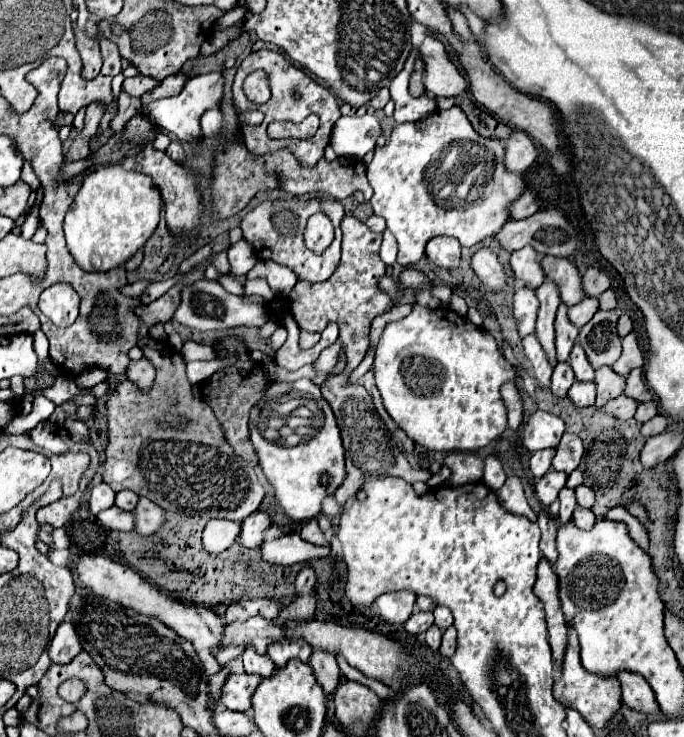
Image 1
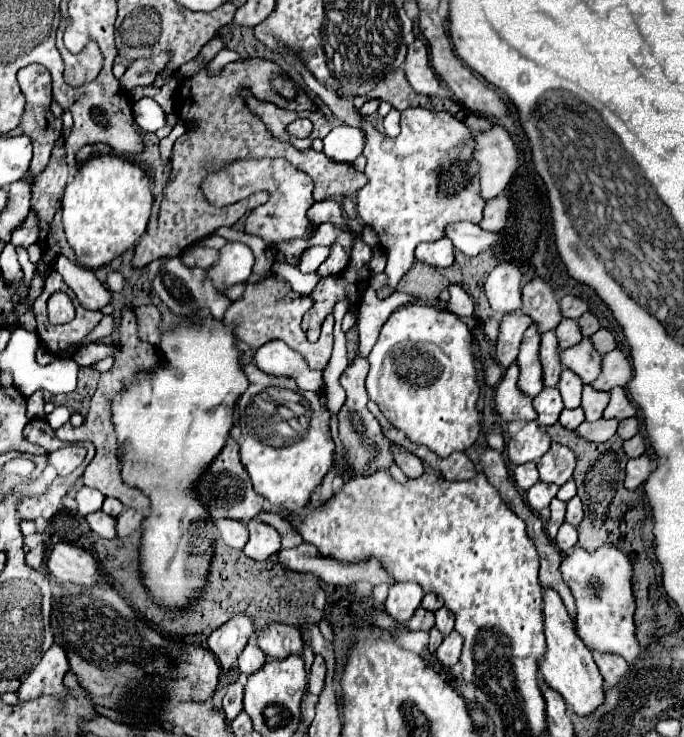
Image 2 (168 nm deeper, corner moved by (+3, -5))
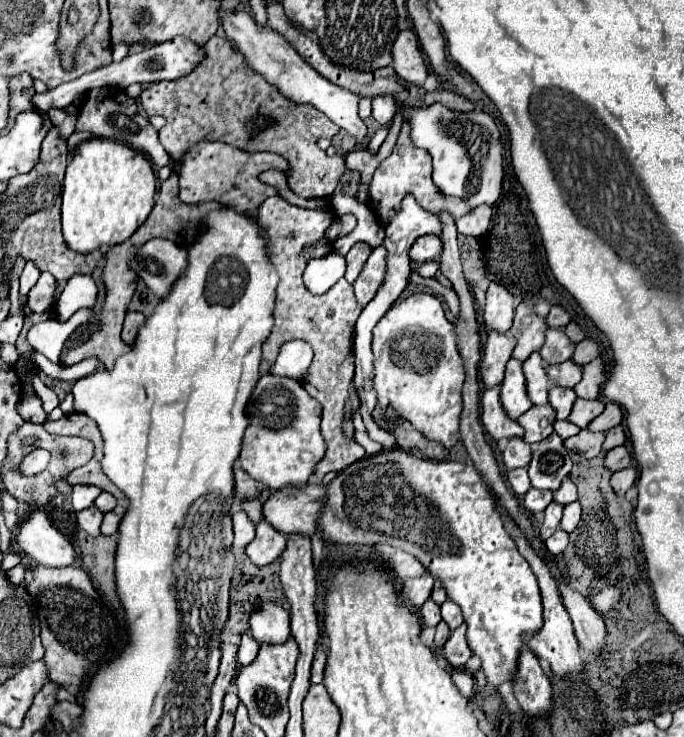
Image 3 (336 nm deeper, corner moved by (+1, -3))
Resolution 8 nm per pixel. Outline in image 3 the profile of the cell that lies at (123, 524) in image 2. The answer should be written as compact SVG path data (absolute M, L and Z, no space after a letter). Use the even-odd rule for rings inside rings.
M118 504L114 510L110 510L108 514L104 514L104 520L102 520L100 532L102 532L104 536L112 536L112 534L116 534L118 524L120 524L124 512L126 512L126 504Z

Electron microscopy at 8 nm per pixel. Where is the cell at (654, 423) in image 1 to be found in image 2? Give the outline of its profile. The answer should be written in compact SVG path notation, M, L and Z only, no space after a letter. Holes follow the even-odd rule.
M636 434L634 438L630 438L630 440L624 442L624 450L626 450L626 454L628 454L630 458L642 456L644 450L646 450L646 438L644 438L642 434Z

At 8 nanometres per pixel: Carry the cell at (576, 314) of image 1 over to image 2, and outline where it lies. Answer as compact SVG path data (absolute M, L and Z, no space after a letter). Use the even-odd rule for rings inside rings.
M562 320L556 326L556 336L562 350L578 344L582 340L582 332L578 332L578 320Z

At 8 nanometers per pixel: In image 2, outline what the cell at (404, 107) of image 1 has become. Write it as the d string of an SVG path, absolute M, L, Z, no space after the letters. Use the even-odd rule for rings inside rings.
M392 108L388 112L388 116L384 118L384 130L388 136L398 136L400 132L400 112L396 108Z

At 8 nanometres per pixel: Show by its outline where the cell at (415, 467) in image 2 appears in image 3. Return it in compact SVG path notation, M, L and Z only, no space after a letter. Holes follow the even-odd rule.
M406 194L402 204L400 204L400 212L396 212L396 216L392 218L392 222L386 226L386 240L384 240L384 248L388 250L386 254L386 276L384 276L384 284L382 288L376 292L376 296L372 298L372 302L366 304L366 308L362 310L358 322L356 322L356 336L354 336L354 354L356 354L356 374L354 374L354 388L356 388L356 394L360 396L360 402L362 402L362 408L360 408L360 414L368 426L368 432L372 436L372 440L380 442L384 446L384 450L394 450L398 448L396 442L394 442L394 436L392 432L386 432L382 428L376 426L376 422L372 420L372 410L376 406L376 394L372 390L372 374L374 374L374 362L372 362L372 350L370 350L370 342L372 342L372 328L376 326L376 322L388 312L388 308L398 300L398 296L402 294L402 290L406 288L408 284L408 276L410 276L410 246L412 242L418 238L418 236L424 236L424 234L440 234L440 220L424 210L414 198L412 194Z

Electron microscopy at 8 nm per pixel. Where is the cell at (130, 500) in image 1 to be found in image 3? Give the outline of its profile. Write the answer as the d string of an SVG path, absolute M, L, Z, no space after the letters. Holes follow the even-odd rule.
M102 492L98 498L96 498L96 508L100 510L100 512L110 512L114 506L116 506L116 498L112 496L112 494L108 494L108 492Z

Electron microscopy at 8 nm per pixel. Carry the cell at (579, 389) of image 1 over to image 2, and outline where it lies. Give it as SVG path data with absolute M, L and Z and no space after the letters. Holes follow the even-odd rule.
M580 406L574 408L574 410L562 410L562 414L560 414L558 420L562 422L564 428L574 430L574 428L578 428L578 426L584 422L584 412L582 412Z

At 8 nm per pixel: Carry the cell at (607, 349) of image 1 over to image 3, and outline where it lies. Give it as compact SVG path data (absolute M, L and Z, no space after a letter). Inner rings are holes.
M566 360L562 364L552 364L546 368L546 374L550 378L552 384L562 386L562 388L572 388L576 386L576 382L580 382L582 378L582 366Z

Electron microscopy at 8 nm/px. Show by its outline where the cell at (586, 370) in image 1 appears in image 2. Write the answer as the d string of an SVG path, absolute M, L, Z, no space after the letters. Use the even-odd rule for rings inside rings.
M562 370L558 388L560 388L560 392L562 392L562 398L564 398L564 406L566 406L566 408L576 408L576 406L580 406L582 386L584 386L582 380L578 380L578 376L574 376L574 372Z

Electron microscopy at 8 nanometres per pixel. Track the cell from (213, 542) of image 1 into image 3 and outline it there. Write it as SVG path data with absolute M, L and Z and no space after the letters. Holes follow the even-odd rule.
M238 510L232 514L234 520L234 548L244 548L254 538L254 522L246 516L246 512Z

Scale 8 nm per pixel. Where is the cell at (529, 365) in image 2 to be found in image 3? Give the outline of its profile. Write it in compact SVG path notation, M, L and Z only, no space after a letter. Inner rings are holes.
M514 358L506 366L506 376L504 376L502 388L500 388L500 402L502 402L508 418L514 418L514 420L518 420L532 406L532 402L528 400L528 394L526 394L522 364Z

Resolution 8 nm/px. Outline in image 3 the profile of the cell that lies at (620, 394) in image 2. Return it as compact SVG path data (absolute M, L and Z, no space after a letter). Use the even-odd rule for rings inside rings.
M608 402L606 410L588 424L588 430L590 432L606 432L606 430L610 430L618 424L622 424L622 410L620 410L618 404Z

